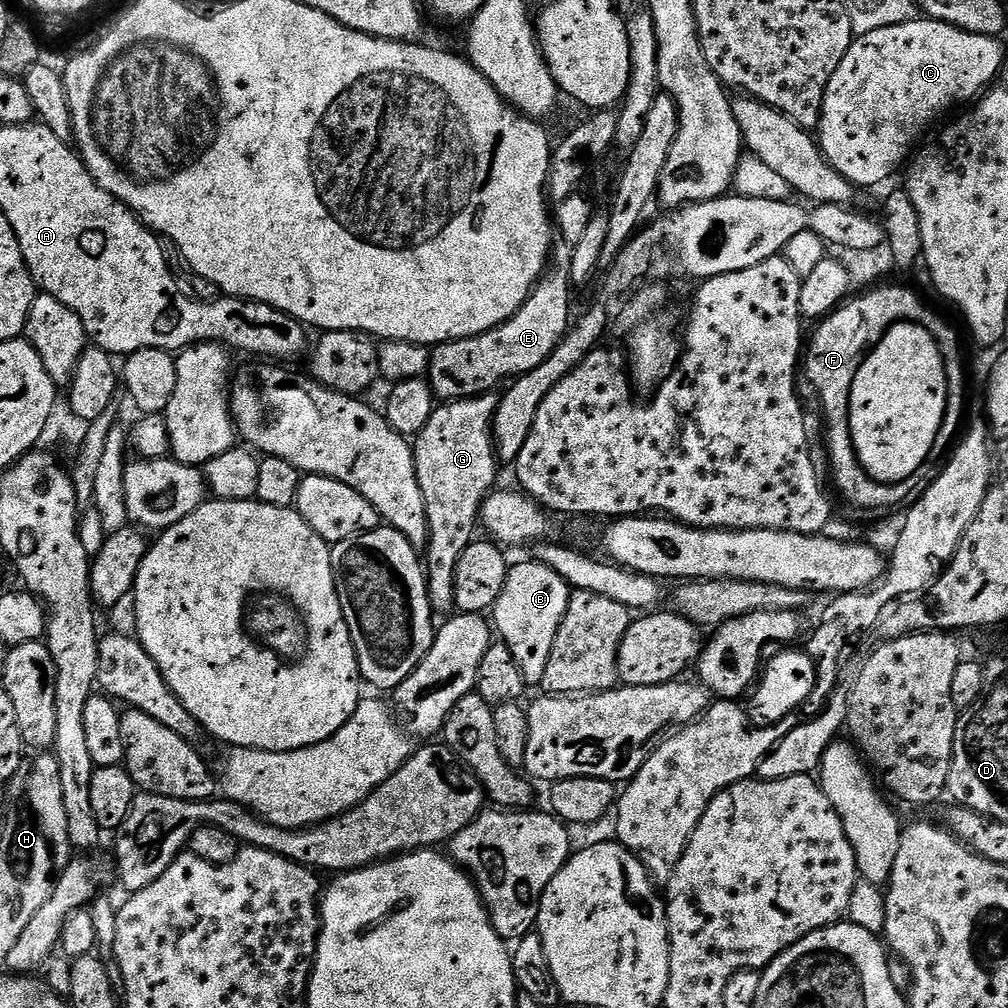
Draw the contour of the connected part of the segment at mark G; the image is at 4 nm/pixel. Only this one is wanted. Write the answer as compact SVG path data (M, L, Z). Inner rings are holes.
M492 394L441 403L433 407L432 416L426 422L426 426L422 426L422 430L414 437L416 477L422 490L422 502L426 502L428 519L428 547L423 553L422 563L428 577L428 597L432 603L433 613L436 614L448 614L453 611L454 570L458 570L458 558L462 558L462 550L466 550L466 546L470 546L477 535L484 502L497 487L498 457L496 443L492 440L492 420L496 417L497 403L497 397Z

